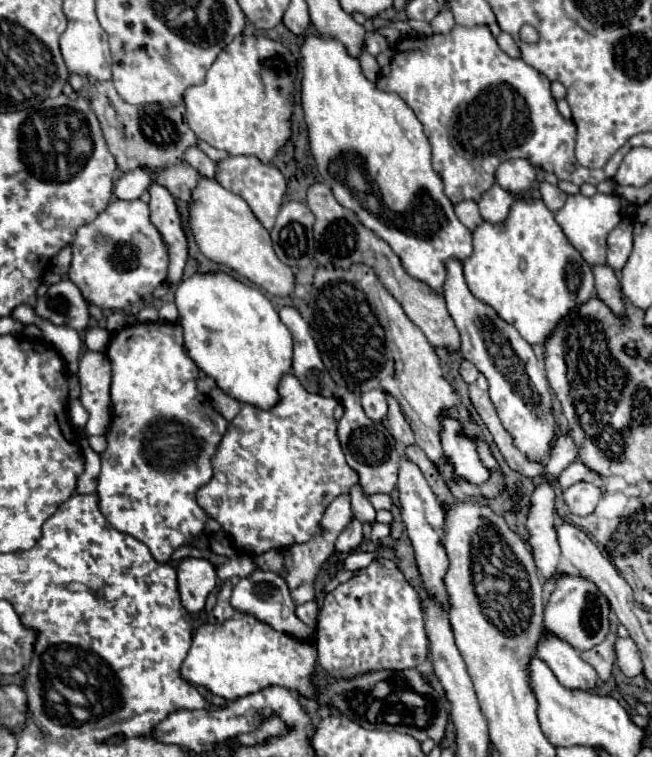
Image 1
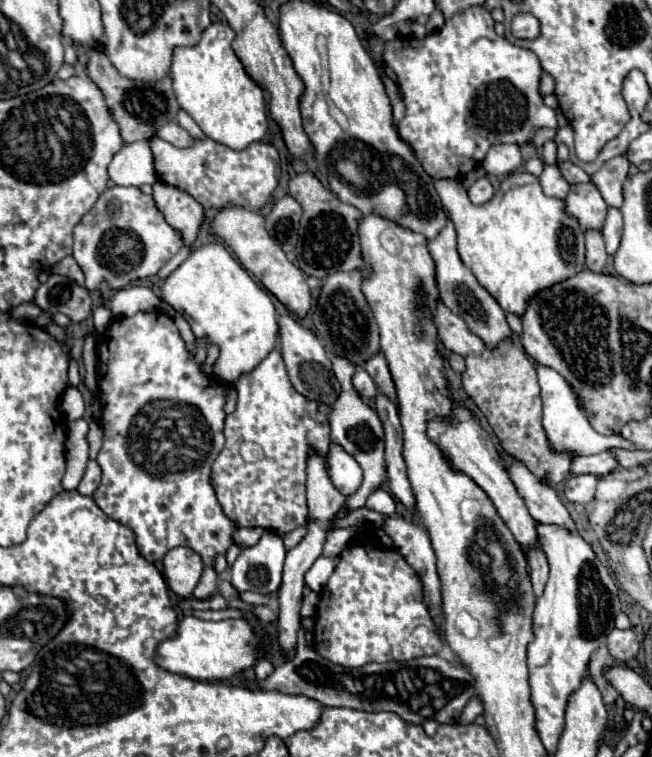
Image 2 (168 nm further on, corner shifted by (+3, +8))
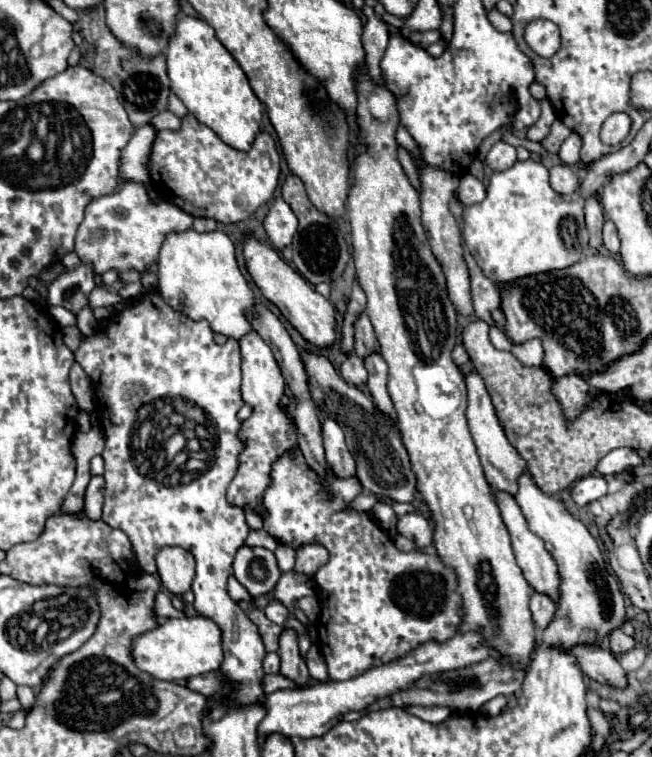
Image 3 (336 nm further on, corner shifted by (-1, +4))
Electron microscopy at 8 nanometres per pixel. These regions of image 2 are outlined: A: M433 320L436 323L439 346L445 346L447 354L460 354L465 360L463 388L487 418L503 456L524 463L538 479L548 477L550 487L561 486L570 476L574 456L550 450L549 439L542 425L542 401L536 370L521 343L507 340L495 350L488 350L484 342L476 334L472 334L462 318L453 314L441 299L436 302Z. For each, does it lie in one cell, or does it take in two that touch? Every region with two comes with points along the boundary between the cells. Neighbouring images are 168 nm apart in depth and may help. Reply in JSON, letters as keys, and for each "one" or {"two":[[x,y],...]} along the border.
{"A":"one"}

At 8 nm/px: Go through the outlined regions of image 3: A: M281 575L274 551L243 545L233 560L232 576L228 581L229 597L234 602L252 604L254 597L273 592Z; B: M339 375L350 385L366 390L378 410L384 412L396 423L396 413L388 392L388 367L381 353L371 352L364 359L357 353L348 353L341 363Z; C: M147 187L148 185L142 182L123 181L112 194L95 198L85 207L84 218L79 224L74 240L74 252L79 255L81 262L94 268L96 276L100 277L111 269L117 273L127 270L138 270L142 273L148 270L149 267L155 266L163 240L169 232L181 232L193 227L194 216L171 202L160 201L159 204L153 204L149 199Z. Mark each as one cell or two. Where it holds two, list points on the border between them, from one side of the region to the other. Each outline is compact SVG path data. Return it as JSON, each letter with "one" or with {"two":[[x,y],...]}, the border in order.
{"A":{"two":[[232,576],[243,586],[254,596]]},"B":{"two":[[364,359],[363,365],[367,373],[365,389]]},"C":"one"}

